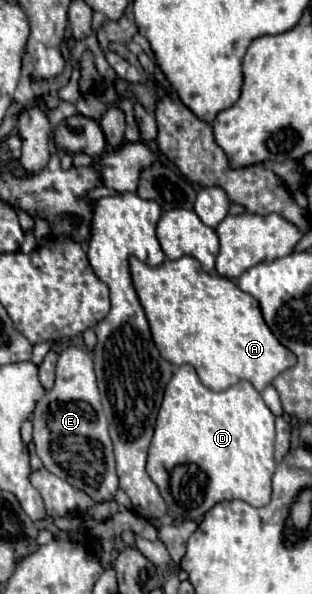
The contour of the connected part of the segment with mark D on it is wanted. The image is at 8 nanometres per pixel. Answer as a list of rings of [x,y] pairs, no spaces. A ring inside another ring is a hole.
[[[185,364],[173,372],[173,378],[165,388],[155,434],[147,452],[147,474],[157,484],[167,508],[183,520],[199,522],[217,502],[223,500],[245,500],[251,506],[267,506],[273,492],[271,478],[275,472],[273,442],[275,416],[247,380],[241,380],[223,392],[213,392],[201,384],[195,368]]]

